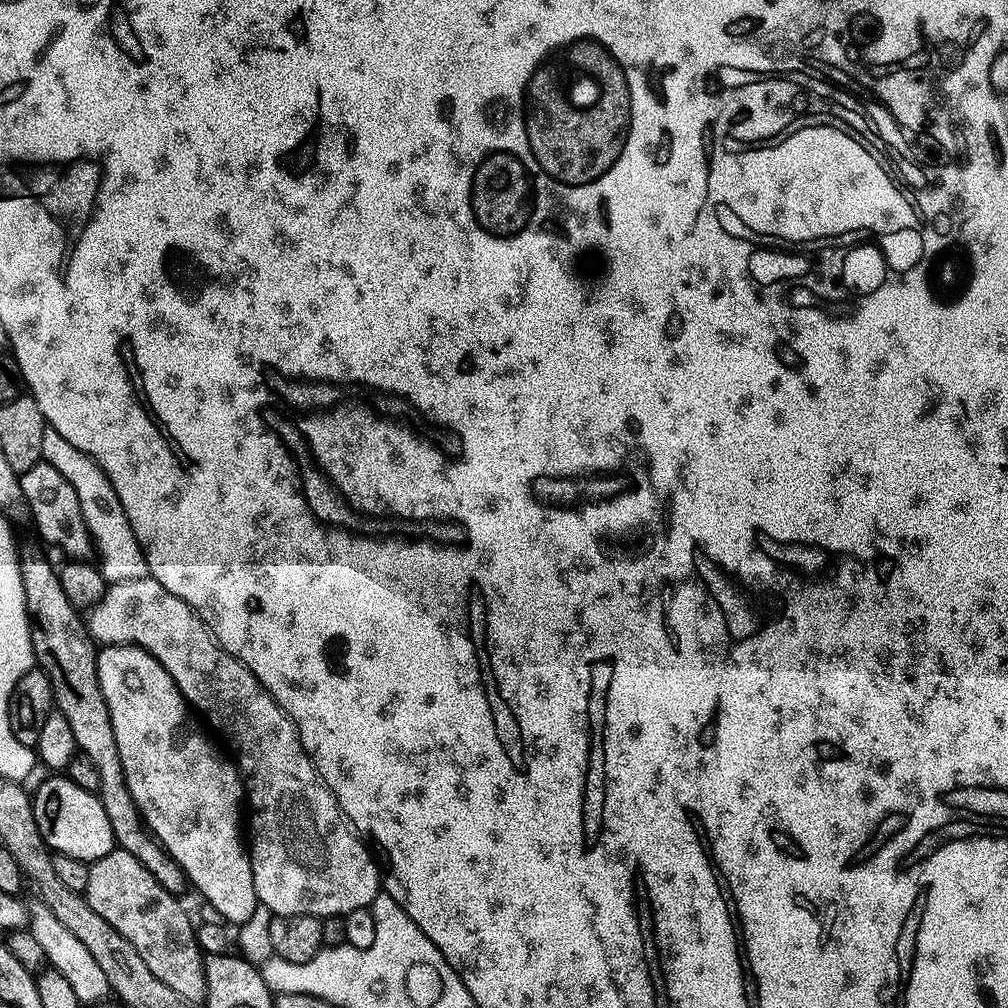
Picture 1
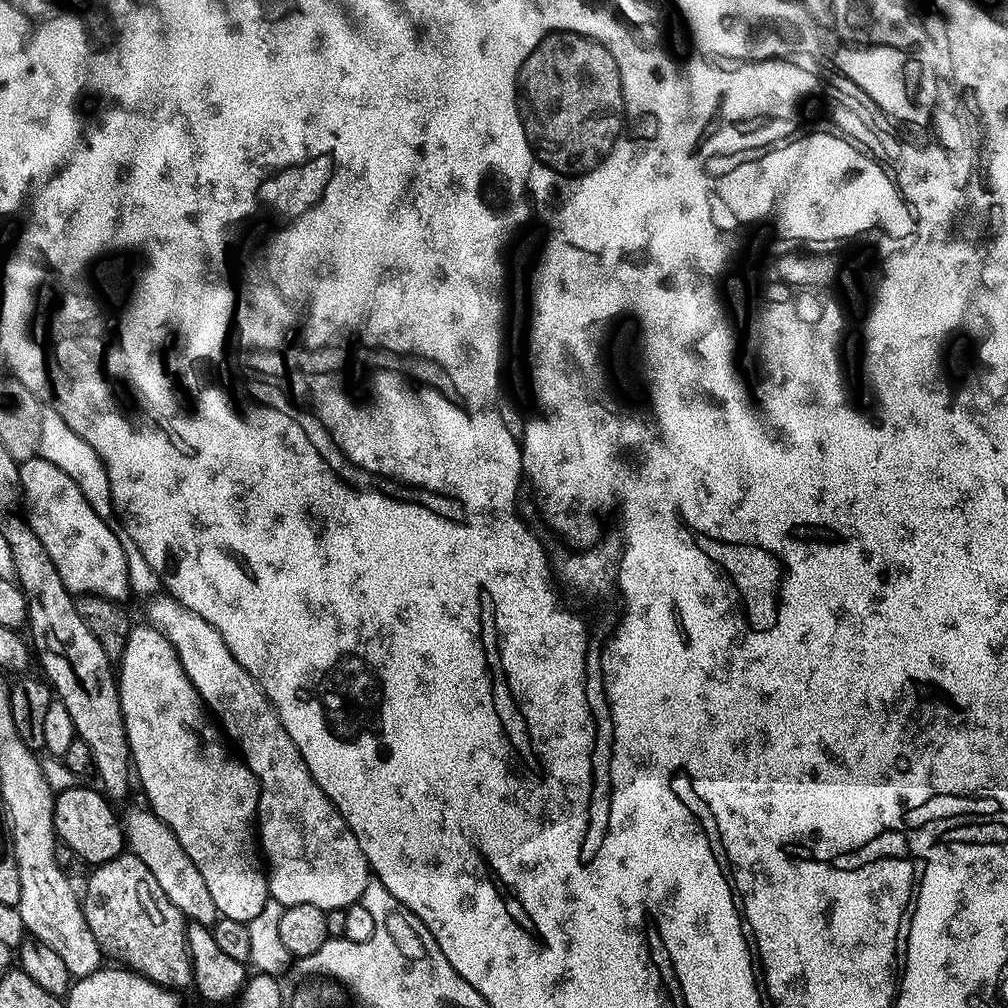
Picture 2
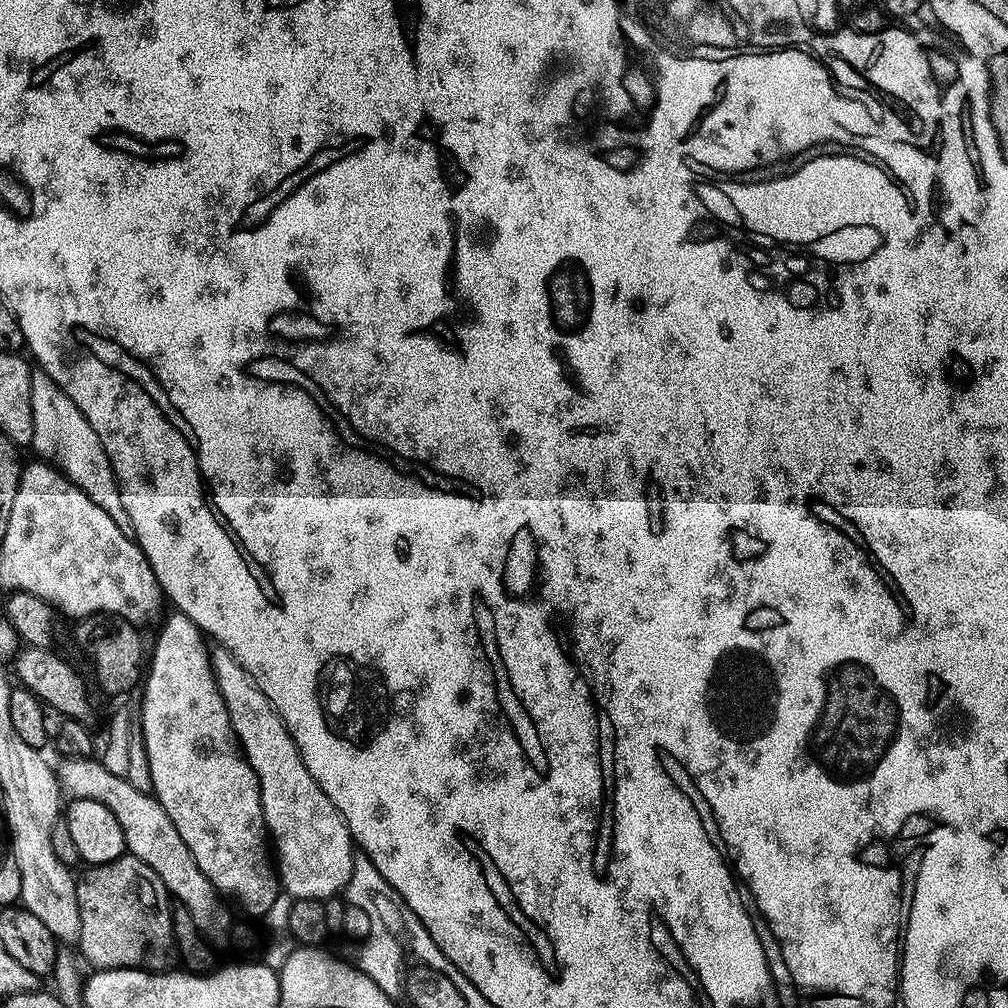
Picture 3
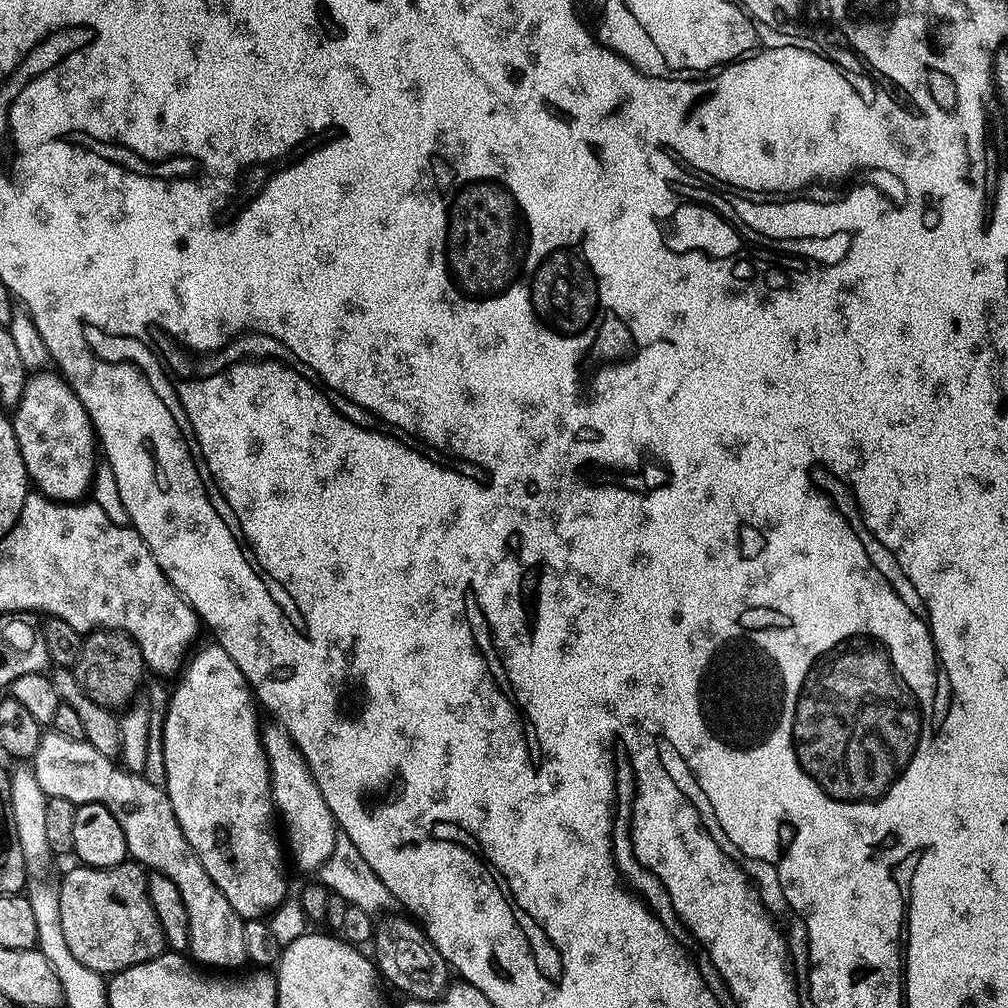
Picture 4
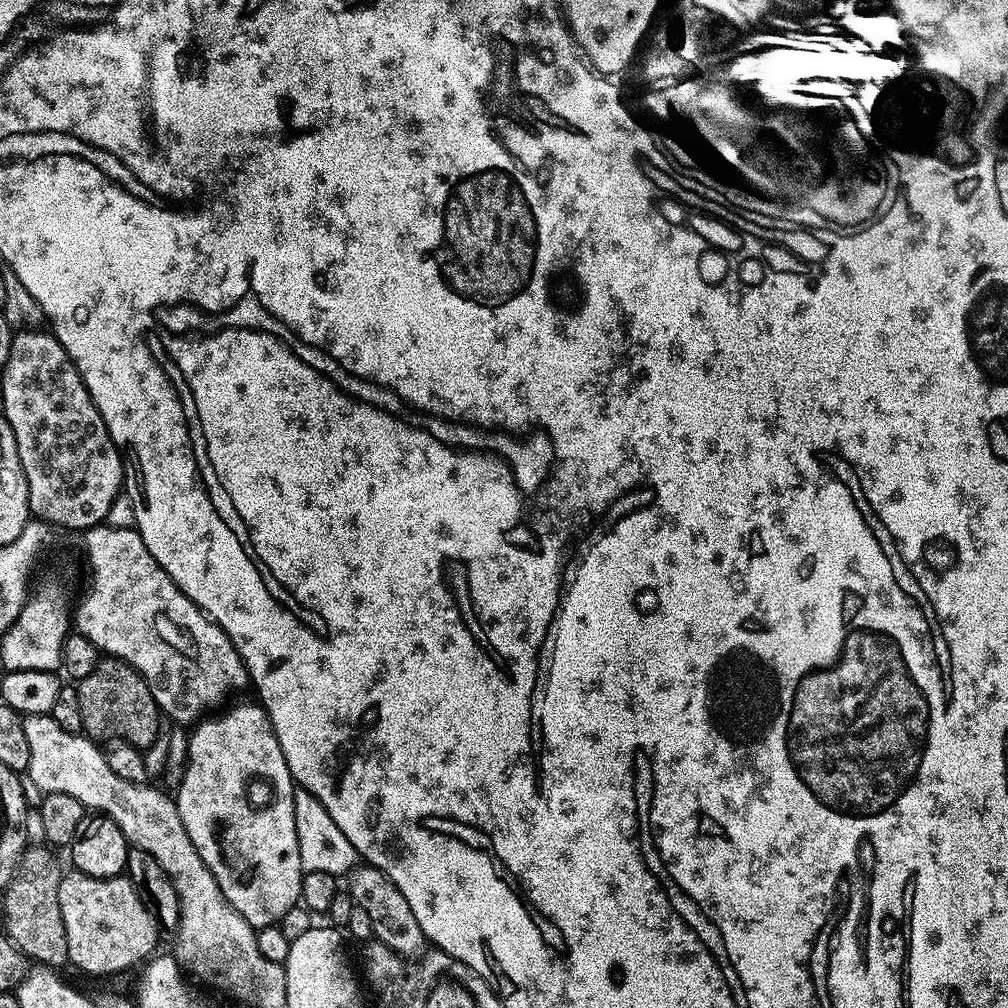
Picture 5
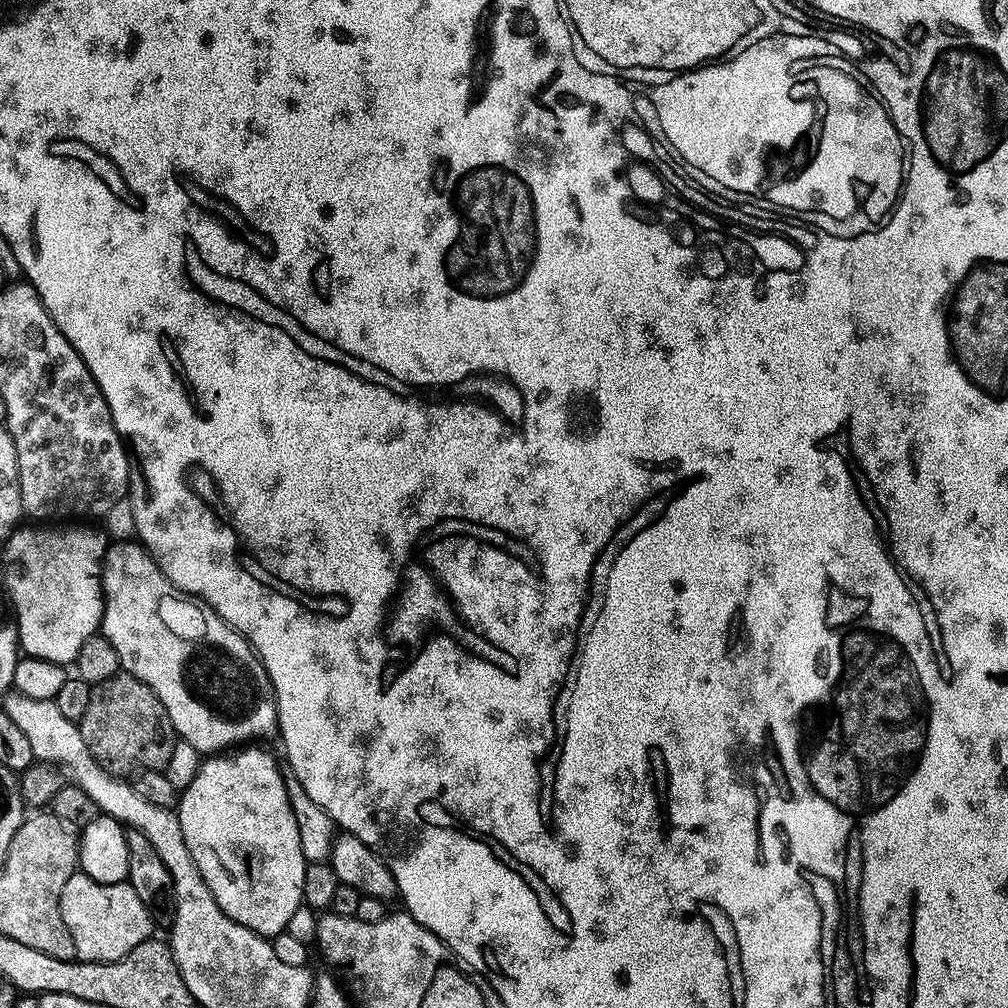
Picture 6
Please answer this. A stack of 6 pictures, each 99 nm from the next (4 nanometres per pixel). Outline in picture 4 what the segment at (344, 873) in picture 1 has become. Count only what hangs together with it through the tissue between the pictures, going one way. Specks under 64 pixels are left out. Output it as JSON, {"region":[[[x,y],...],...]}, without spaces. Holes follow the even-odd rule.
{"region":[[[279,726],[265,727],[262,739],[270,770],[272,803],[278,813],[282,832],[288,835],[287,851],[288,848],[292,851],[292,856],[302,871],[315,873],[324,865],[326,858],[330,858],[330,850],[334,850],[338,835],[336,819],[330,814],[322,798],[322,790],[318,790],[303,754],[296,749],[296,743],[292,741],[287,730]]]}

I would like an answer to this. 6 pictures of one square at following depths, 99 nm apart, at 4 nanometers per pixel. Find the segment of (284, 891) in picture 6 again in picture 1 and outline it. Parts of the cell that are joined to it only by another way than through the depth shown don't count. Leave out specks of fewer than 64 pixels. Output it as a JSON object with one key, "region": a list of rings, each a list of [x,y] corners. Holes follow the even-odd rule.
{"region":[[[133,644],[103,645],[96,653],[96,665],[102,698],[106,698],[114,739],[118,741],[118,758],[122,758],[126,786],[130,786],[136,809],[143,816],[149,833],[180,863],[191,887],[197,888],[205,896],[203,899],[218,910],[221,921],[232,926],[246,923],[258,901],[252,861],[245,841],[244,844],[240,841],[240,804],[242,808],[245,799],[240,769],[227,755],[220,756],[219,750],[202,733],[196,732],[188,717],[188,701],[178,690],[174,678],[170,678],[166,666],[145,648]]]}

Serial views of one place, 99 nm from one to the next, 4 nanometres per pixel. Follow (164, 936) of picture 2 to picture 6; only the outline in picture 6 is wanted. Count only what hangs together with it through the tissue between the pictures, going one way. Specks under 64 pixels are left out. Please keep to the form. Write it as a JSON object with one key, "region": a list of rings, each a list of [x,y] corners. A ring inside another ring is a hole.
{"region":[[[77,870],[70,878],[70,882],[62,886],[60,909],[62,922],[66,922],[70,938],[74,938],[74,950],[78,960],[114,962],[130,954],[134,946],[138,946],[153,935],[152,913],[126,882],[123,884],[94,882],[94,878],[85,876],[83,872]]]}

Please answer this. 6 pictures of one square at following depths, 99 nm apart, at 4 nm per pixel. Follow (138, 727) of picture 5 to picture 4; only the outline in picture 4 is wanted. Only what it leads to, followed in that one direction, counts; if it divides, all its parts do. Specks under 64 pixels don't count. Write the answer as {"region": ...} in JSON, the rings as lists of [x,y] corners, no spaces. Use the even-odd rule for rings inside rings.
{"region":[[[98,628],[84,636],[74,673],[82,690],[98,705],[111,710],[124,710],[141,691],[139,688],[146,677],[146,665],[142,650],[125,632],[114,628]]]}

